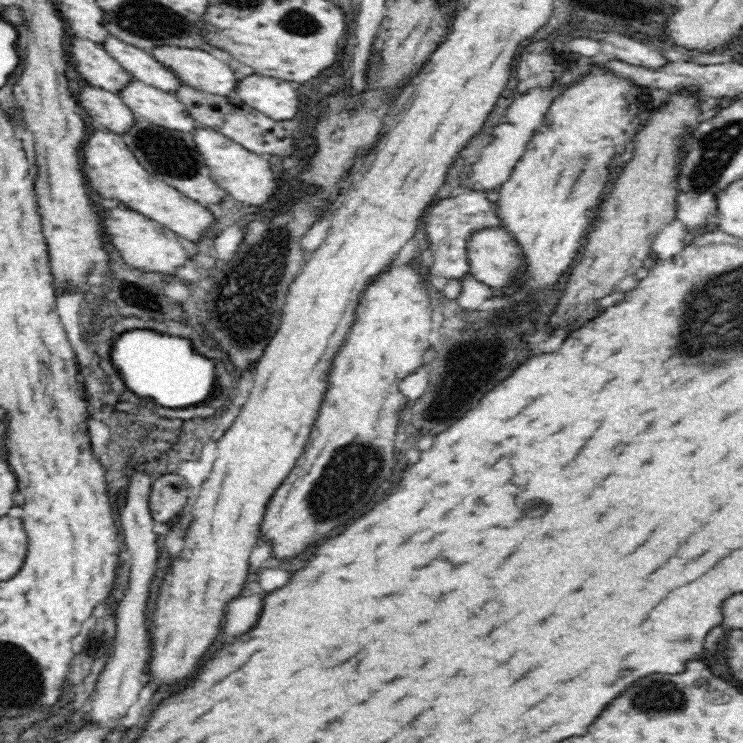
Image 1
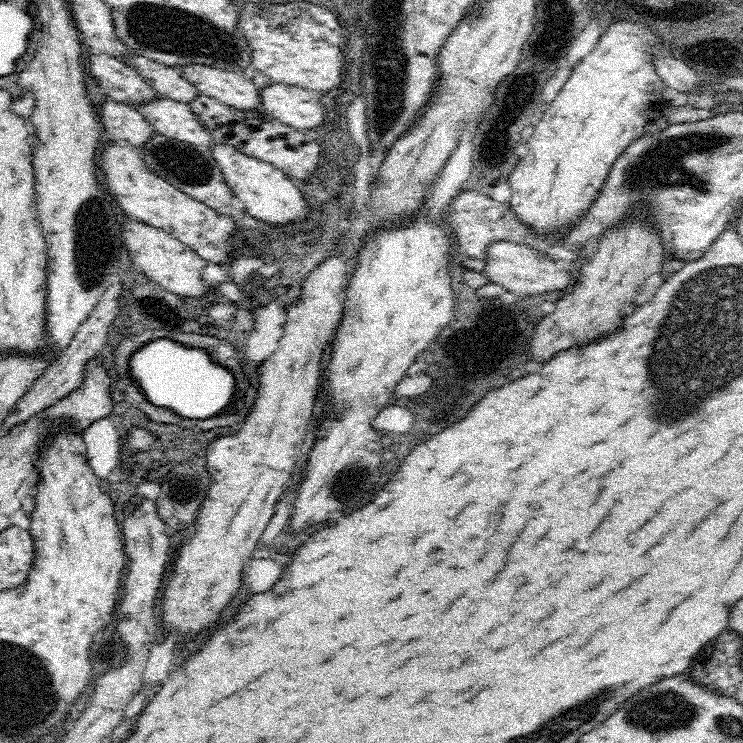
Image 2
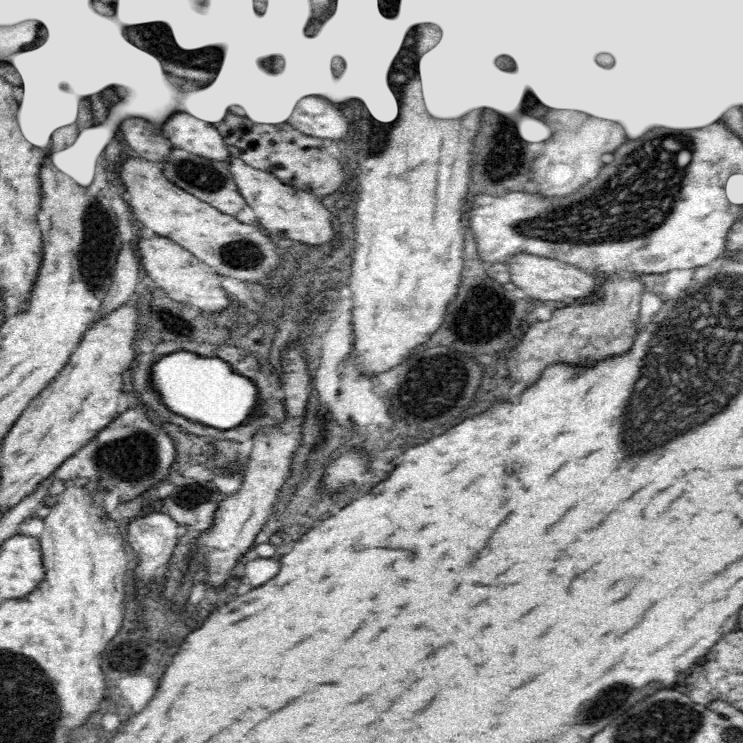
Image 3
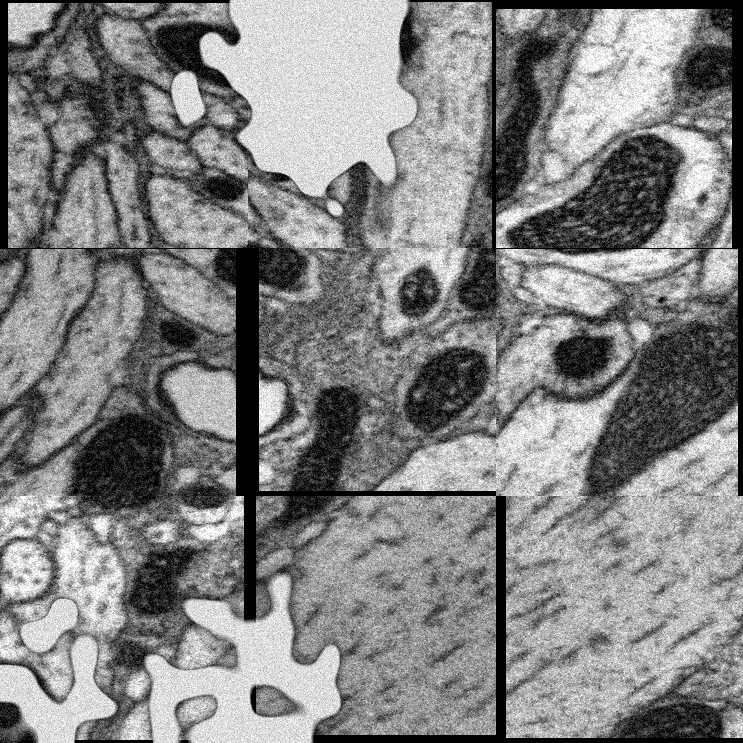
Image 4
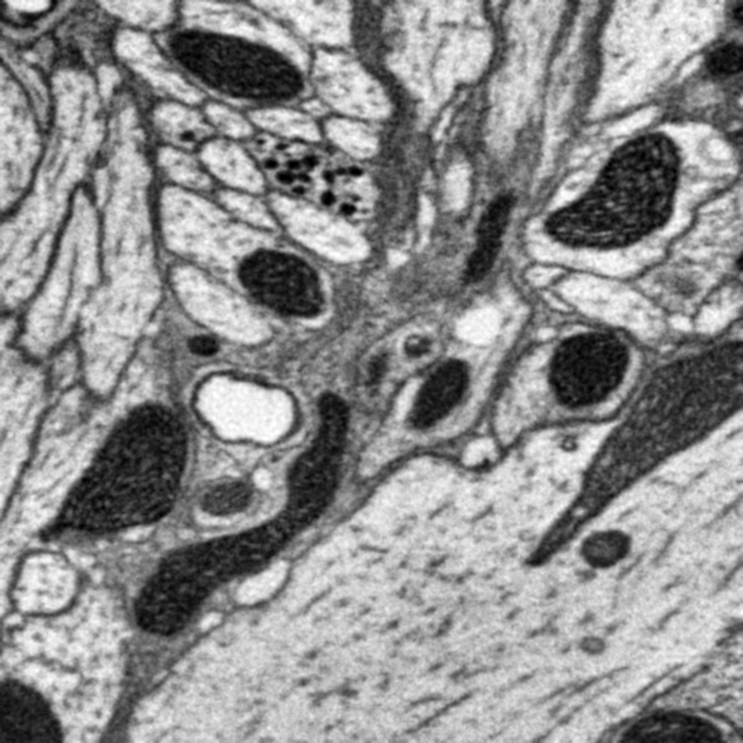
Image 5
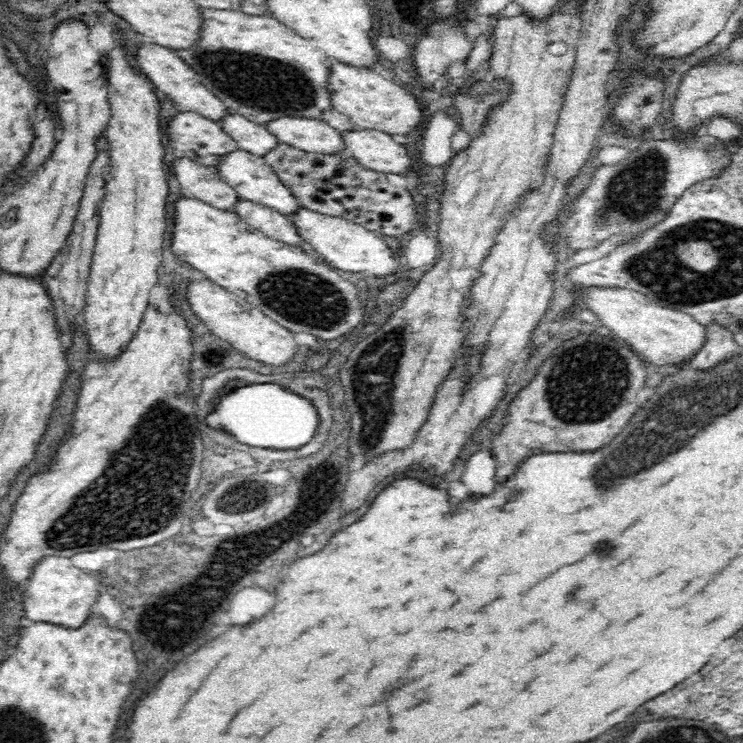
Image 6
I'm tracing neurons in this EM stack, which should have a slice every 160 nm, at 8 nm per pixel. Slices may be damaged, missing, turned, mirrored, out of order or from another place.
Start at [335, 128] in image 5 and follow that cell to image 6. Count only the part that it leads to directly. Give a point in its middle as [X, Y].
[377, 151]

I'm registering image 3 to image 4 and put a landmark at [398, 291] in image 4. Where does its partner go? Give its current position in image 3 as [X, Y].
[388, 296]

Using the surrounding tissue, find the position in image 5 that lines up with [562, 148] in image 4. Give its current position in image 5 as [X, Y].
[573, 140]

